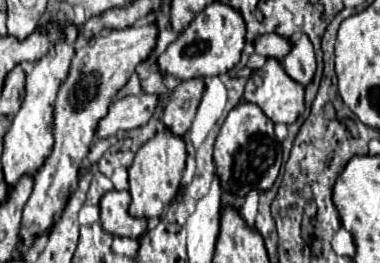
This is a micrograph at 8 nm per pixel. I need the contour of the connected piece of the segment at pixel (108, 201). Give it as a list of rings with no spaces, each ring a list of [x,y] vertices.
[[[110,191],[100,199],[100,221],[104,231],[116,237],[134,237],[138,239],[146,227],[148,221],[144,217],[132,217],[128,213],[130,207],[130,193],[128,191]]]

